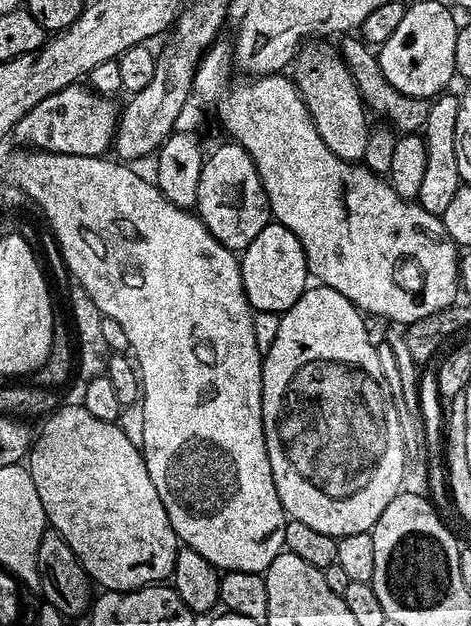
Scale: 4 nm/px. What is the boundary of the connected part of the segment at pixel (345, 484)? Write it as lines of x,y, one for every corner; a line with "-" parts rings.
313,284
306,288
295,300
295,304
281,314
279,332
275,332
275,344
264,351
261,359
261,391
263,392
263,432
267,440
267,456
271,460
271,476
275,476
275,492
283,504
286,515
299,524
308,524
327,536
338,539
351,536
355,532
370,532
373,525
383,516
383,508
391,504
402,493
401,481
405,478
405,434
401,431
401,420
397,417
395,395
385,379
383,368
379,364
377,346
369,343
369,330
362,311
347,300
340,290
324,284

